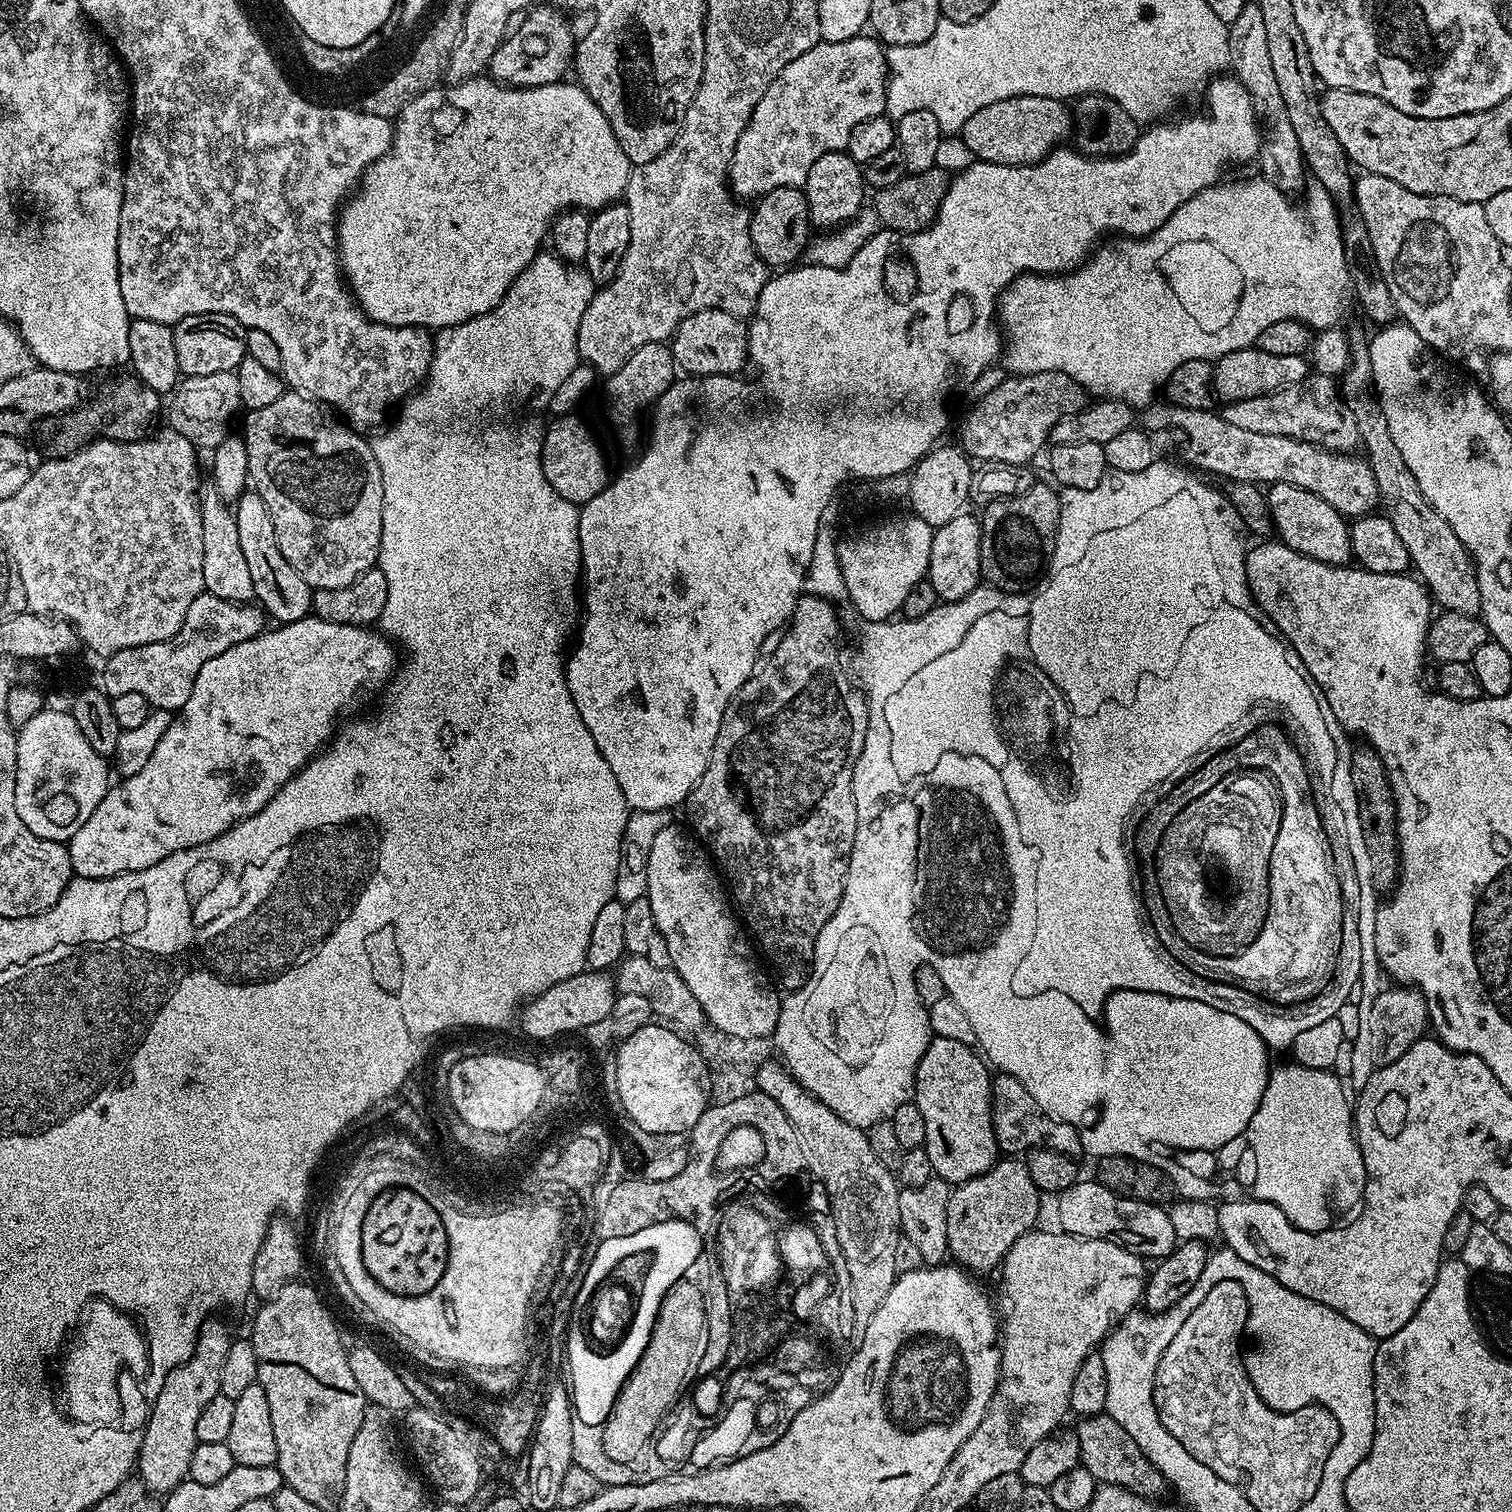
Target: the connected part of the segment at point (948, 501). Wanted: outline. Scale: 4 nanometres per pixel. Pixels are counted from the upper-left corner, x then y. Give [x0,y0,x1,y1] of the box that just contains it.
[906,447,974,530]

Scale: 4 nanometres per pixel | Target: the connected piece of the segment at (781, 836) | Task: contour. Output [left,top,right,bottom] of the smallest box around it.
[686,595,868,993]

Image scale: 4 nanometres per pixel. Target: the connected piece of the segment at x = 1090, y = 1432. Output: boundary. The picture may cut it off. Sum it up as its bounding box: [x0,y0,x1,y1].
[1074,1414,1166,1496]

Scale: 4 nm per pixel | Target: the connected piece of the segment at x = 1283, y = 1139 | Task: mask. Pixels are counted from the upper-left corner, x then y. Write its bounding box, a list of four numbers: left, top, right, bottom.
[1252,1068,1364,1232]

